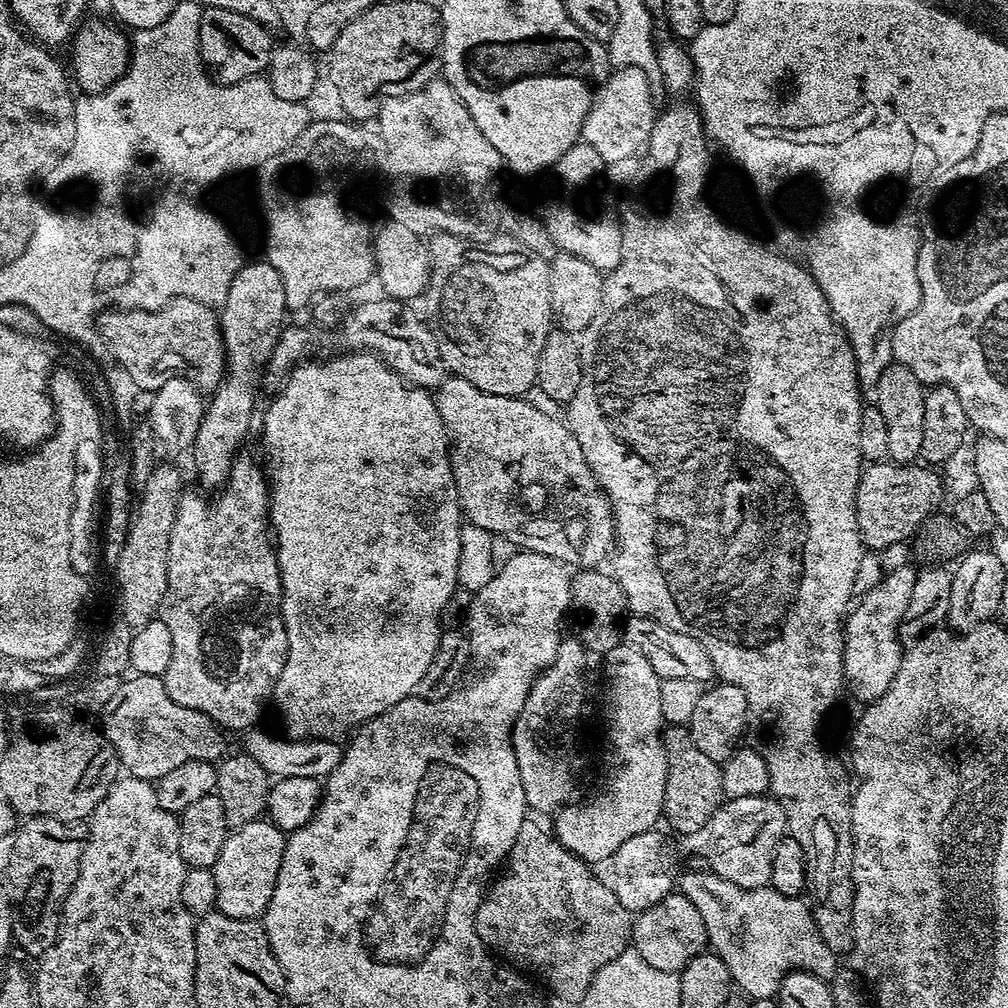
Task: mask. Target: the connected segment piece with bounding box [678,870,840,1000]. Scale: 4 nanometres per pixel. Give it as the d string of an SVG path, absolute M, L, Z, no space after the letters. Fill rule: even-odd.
M711 870L684 872L678 888L702 914L711 949L726 962L733 983L749 999L773 999L789 972L810 972L829 982L839 975L839 959L821 941L811 907L801 897L780 894L770 886L735 886Z

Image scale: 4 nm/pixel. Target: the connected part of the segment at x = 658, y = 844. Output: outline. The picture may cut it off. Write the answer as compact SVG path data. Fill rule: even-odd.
M661 829L644 831L628 838L615 852L610 861L612 880L610 886L615 897L626 911L639 914L654 906L671 893L676 886L678 870L678 854L675 846Z

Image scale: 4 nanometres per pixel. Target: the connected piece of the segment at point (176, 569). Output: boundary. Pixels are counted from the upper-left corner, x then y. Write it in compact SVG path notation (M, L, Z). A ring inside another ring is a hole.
M237 458L220 494L217 500L208 501L184 490L177 502L169 540L168 585L158 613L170 630L174 654L162 679L166 694L178 706L206 714L221 729L248 730L261 723L260 715L273 699L286 662L288 639L280 609L284 591L270 535L270 484L265 469L252 460Z

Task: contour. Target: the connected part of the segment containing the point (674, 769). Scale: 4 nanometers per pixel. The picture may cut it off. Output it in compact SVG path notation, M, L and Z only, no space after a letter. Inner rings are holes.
M670 724L664 730L664 749L666 750L666 794L664 795L663 819L676 832L692 836L695 832L703 833L708 827L710 818L720 809L726 797L722 790L721 765L715 760L706 758L698 746L694 746L691 727L682 724Z

